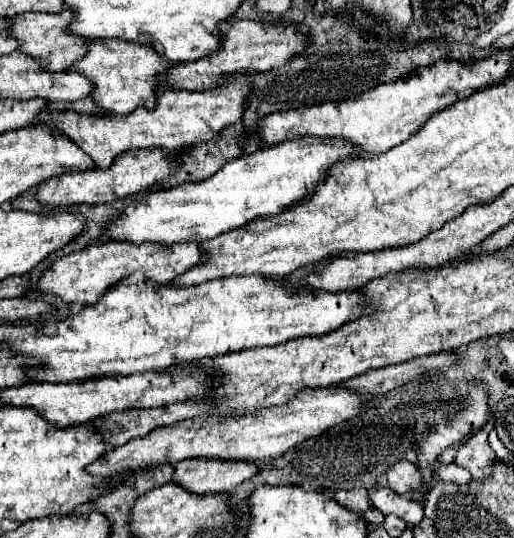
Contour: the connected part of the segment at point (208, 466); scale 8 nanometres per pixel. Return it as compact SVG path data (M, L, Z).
M184 459L176 465L174 483L192 493L226 493L254 477L258 467L250 461L216 461L216 459Z

